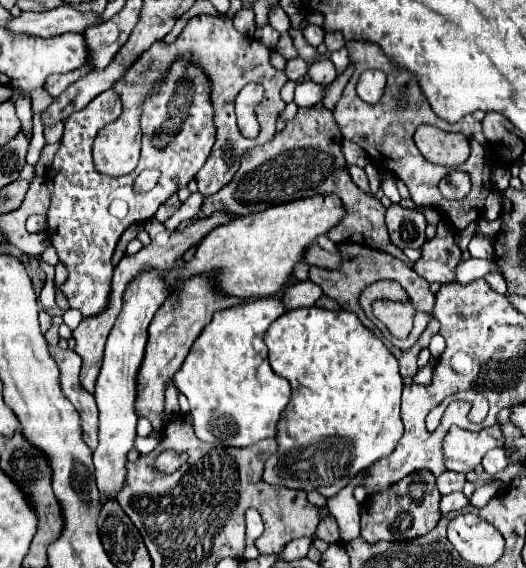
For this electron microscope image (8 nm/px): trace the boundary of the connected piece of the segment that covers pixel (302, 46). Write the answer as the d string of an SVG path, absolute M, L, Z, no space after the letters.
M290 27L288 32L294 40L294 44L297 49L299 57L301 57L302 59L312 63L316 59L319 61L322 59L329 59L330 58L329 52L326 52L323 55L319 54L317 49L314 48L312 45L310 45L304 39L304 37L299 29L295 30L292 27Z

